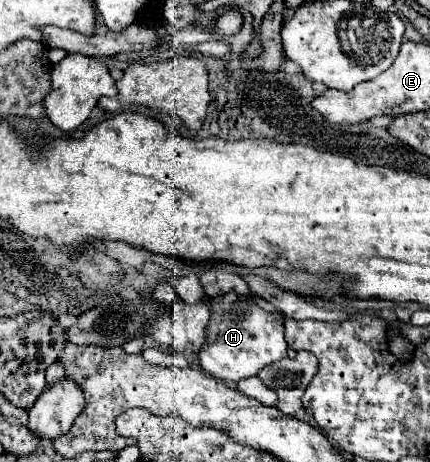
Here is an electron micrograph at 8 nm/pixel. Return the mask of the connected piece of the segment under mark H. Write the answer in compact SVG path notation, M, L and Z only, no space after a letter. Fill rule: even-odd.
M229 291L211 297L211 319L205 327L205 345L199 351L199 365L215 379L237 383L239 379L253 377L257 371L287 355L287 341L283 331L283 315L265 311L253 297Z

